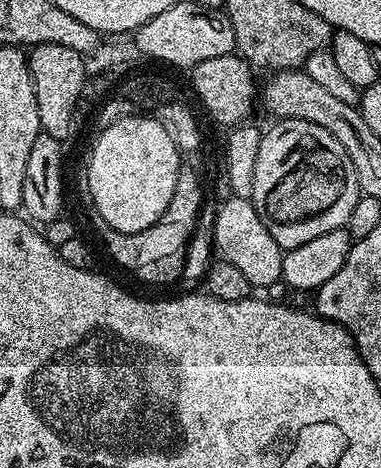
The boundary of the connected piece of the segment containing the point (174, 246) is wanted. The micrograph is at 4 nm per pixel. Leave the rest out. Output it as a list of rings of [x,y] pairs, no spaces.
[[[186,164],[180,165],[177,176],[177,188],[173,188],[173,200],[169,200],[169,208],[152,226],[141,232],[126,234],[117,232],[109,224],[100,221],[99,238],[107,249],[107,254],[123,270],[128,270],[135,278],[143,282],[152,282],[155,286],[163,286],[183,274],[187,266],[187,245],[195,234],[195,225],[199,222],[199,209],[203,206],[203,186],[199,183],[198,169]]]

